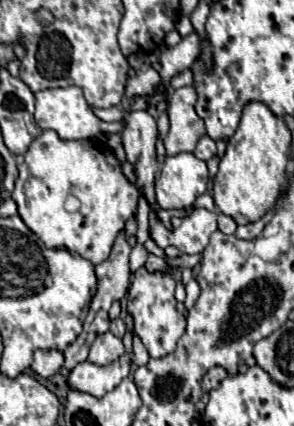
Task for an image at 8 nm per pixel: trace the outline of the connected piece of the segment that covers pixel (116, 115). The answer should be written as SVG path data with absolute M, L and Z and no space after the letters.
M108 107L108 109L94 109L94 113L96 113L102 121L122 121L128 111L122 109L122 107Z

